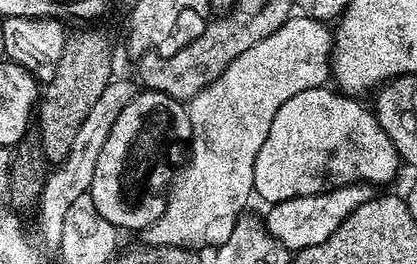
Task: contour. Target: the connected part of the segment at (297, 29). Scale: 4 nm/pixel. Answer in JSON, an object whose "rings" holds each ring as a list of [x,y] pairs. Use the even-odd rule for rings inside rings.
{"rings":[[[290,16],[278,30],[267,36],[267,40],[259,40],[255,48],[247,48],[247,52],[235,56],[235,60],[227,64],[225,71],[214,82],[189,99],[187,109],[191,120],[191,138],[187,143],[187,157],[167,191],[163,216],[159,216],[159,220],[144,231],[143,238],[148,245],[216,248],[225,243],[235,224],[246,213],[245,205],[249,198],[254,197],[255,156],[270,131],[275,112],[291,96],[315,89],[316,86],[324,87],[330,81],[333,36],[334,31],[324,22],[304,16]]]}

